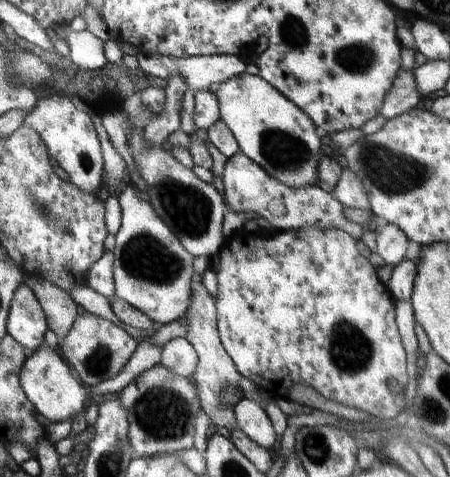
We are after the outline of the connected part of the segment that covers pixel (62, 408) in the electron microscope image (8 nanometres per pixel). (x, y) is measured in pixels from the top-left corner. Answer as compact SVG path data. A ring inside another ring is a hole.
M37 348L28 357L19 372L20 382L28 400L34 405L39 418L59 423L84 410L87 393L83 383L68 362L55 348Z

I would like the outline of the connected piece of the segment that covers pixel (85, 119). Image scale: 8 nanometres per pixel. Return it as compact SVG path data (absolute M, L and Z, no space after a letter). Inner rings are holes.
M51 95L35 102L34 108L26 114L23 125L32 127L41 136L49 155L68 173L72 184L97 195L103 183L103 154L92 120L86 112L78 110L66 96Z

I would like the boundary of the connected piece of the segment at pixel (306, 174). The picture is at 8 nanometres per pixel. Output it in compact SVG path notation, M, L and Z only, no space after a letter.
M251 72L216 86L220 118L234 135L239 151L262 167L275 181L291 189L312 186L318 180L322 140L310 117L269 82Z

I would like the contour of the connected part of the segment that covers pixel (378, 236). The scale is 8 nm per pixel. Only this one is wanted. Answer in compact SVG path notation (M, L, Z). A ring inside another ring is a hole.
M392 223L384 224L376 228L375 241L377 252L386 264L396 266L406 259L406 250L408 250L408 237L396 225Z

